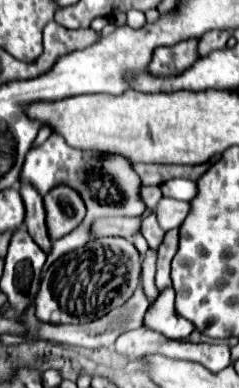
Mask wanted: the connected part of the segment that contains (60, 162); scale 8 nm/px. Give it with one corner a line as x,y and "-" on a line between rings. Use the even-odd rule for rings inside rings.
53,132
41,146
29,150
27,160
23,164
23,172
21,172
21,182
27,182
33,188
37,188
37,192
41,196
45,196
51,188
55,188
59,184
65,184
65,186
73,188
75,192
79,192
79,196
83,198
87,209
84,220
75,230
63,238
53,241
53,248
47,255
42,275
65,252
71,252
73,248
85,246
93,238
91,228
93,228
93,222
97,218
105,218
105,216
141,216
147,210
143,200
141,200
141,180
139,180
139,176
133,170
133,164
129,160
125,160
121,156
113,156
113,154
99,154
99,152
93,152
93,150
69,148
69,144
65,144
65,138
57,132
-
97,178
101,182
109,184
109,188
107,188
105,194
93,194
91,196
93,190
89,190
87,184
91,180
97,180

